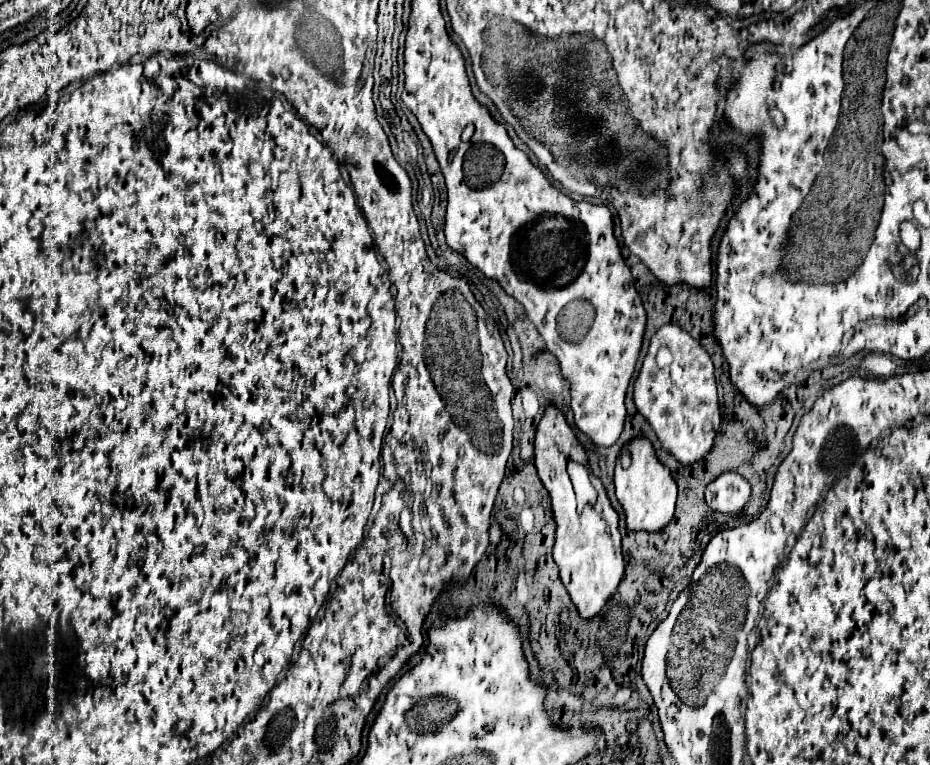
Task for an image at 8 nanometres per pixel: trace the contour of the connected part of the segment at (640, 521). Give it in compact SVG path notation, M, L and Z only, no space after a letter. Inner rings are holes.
M636 439L620 451L614 471L614 487L616 499L626 515L626 527L630 531L658 533L672 521L676 507L676 481L672 473L656 459L650 441ZM624 453L628 453L628 465L624 465Z

